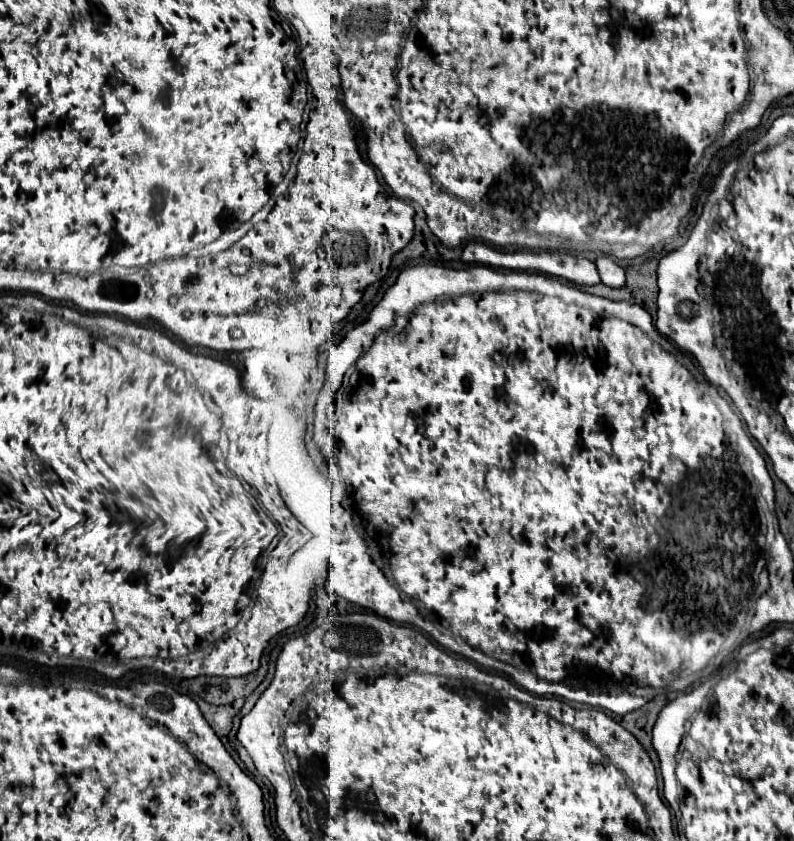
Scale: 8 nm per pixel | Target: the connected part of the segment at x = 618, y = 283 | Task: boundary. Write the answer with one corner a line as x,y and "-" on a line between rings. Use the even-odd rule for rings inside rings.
599,257
597,261
597,269
599,269
599,275
601,275
601,281
607,285
607,287
625,287
625,269
619,267
611,257

